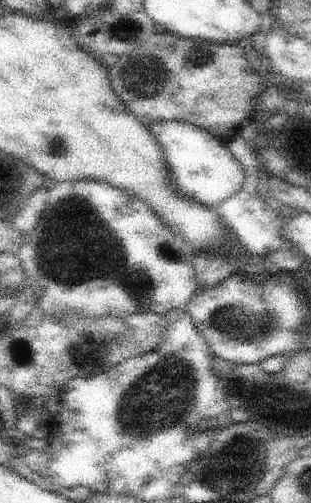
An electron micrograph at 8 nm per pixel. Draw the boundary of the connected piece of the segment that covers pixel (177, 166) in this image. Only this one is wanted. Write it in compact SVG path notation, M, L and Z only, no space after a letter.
M159 121L149 126L151 134L161 145L169 176L174 188L183 195L209 207L220 206L243 186L245 173L242 164L229 147L208 130L183 121Z

